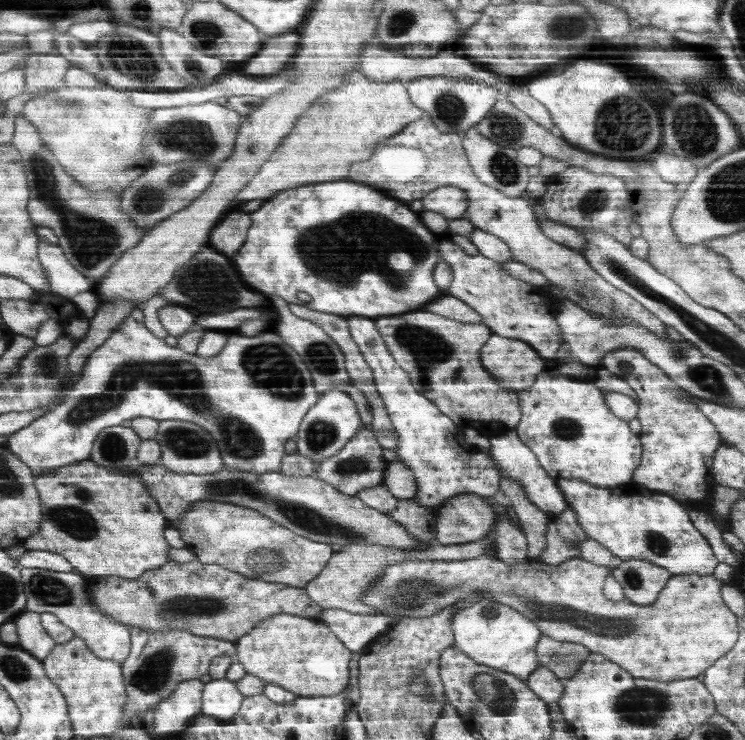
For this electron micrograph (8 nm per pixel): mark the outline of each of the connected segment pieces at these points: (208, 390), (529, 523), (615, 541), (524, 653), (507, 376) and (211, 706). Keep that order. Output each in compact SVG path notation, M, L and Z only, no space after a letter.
M138 306L113 333L113 337L92 353L65 402L34 424L8 436L8 446L31 466L39 478L45 473L56 473L90 459L100 433L124 424L126 420L133 421L140 417L159 421L186 420L198 424L214 438L228 469L264 475L281 470L284 456L287 456L284 449L286 440L298 435L304 415L315 406L319 395L302 357L276 332L264 332L252 337L229 336L228 344L220 354L212 358L201 357L169 346L151 334L146 326L144 308Z
M500 470L499 474L501 474L499 489L504 492L506 498L510 498L509 507L525 533L528 542L528 559L536 559L546 550L546 530L548 530L550 517L526 498L526 492L522 490L520 480L514 482Z
M560 479L557 484L566 498L567 506L576 512L576 520L580 522L580 528L588 534L588 537L599 541L604 548L608 548L612 554L623 561L632 558L640 559L667 568L673 574L700 576L712 575L719 563L711 543L695 527L684 504L666 493L653 491L644 485L636 485L634 481L613 488L596 486L580 479Z
M482 599L452 615L455 647L480 664L506 672L526 682L538 666L536 623L522 616L516 609L496 600Z
M497 335L484 343L482 360L483 366L504 388L516 393L531 388L544 370L544 360L526 341Z
M212 679L204 688L201 714L219 721L234 719L242 710L244 700L234 682Z

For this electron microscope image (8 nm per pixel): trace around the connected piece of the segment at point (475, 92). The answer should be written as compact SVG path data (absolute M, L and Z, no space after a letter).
M440 76L418 78L414 84L408 84L408 90L412 104L428 112L428 118L432 120L432 124L444 134L453 131L463 135L466 131L473 130L500 98L500 92L492 86L478 84L472 80L452 80L452 78L440 78Z

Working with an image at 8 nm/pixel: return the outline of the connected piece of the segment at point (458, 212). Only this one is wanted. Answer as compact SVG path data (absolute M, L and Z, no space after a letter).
M444 186L426 194L422 200L423 211L437 212L445 218L461 219L466 217L467 196L463 189Z

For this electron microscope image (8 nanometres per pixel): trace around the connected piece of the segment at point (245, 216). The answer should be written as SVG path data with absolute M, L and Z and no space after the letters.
M231 209L211 233L209 245L227 257L234 258L247 242L254 218L250 213Z

